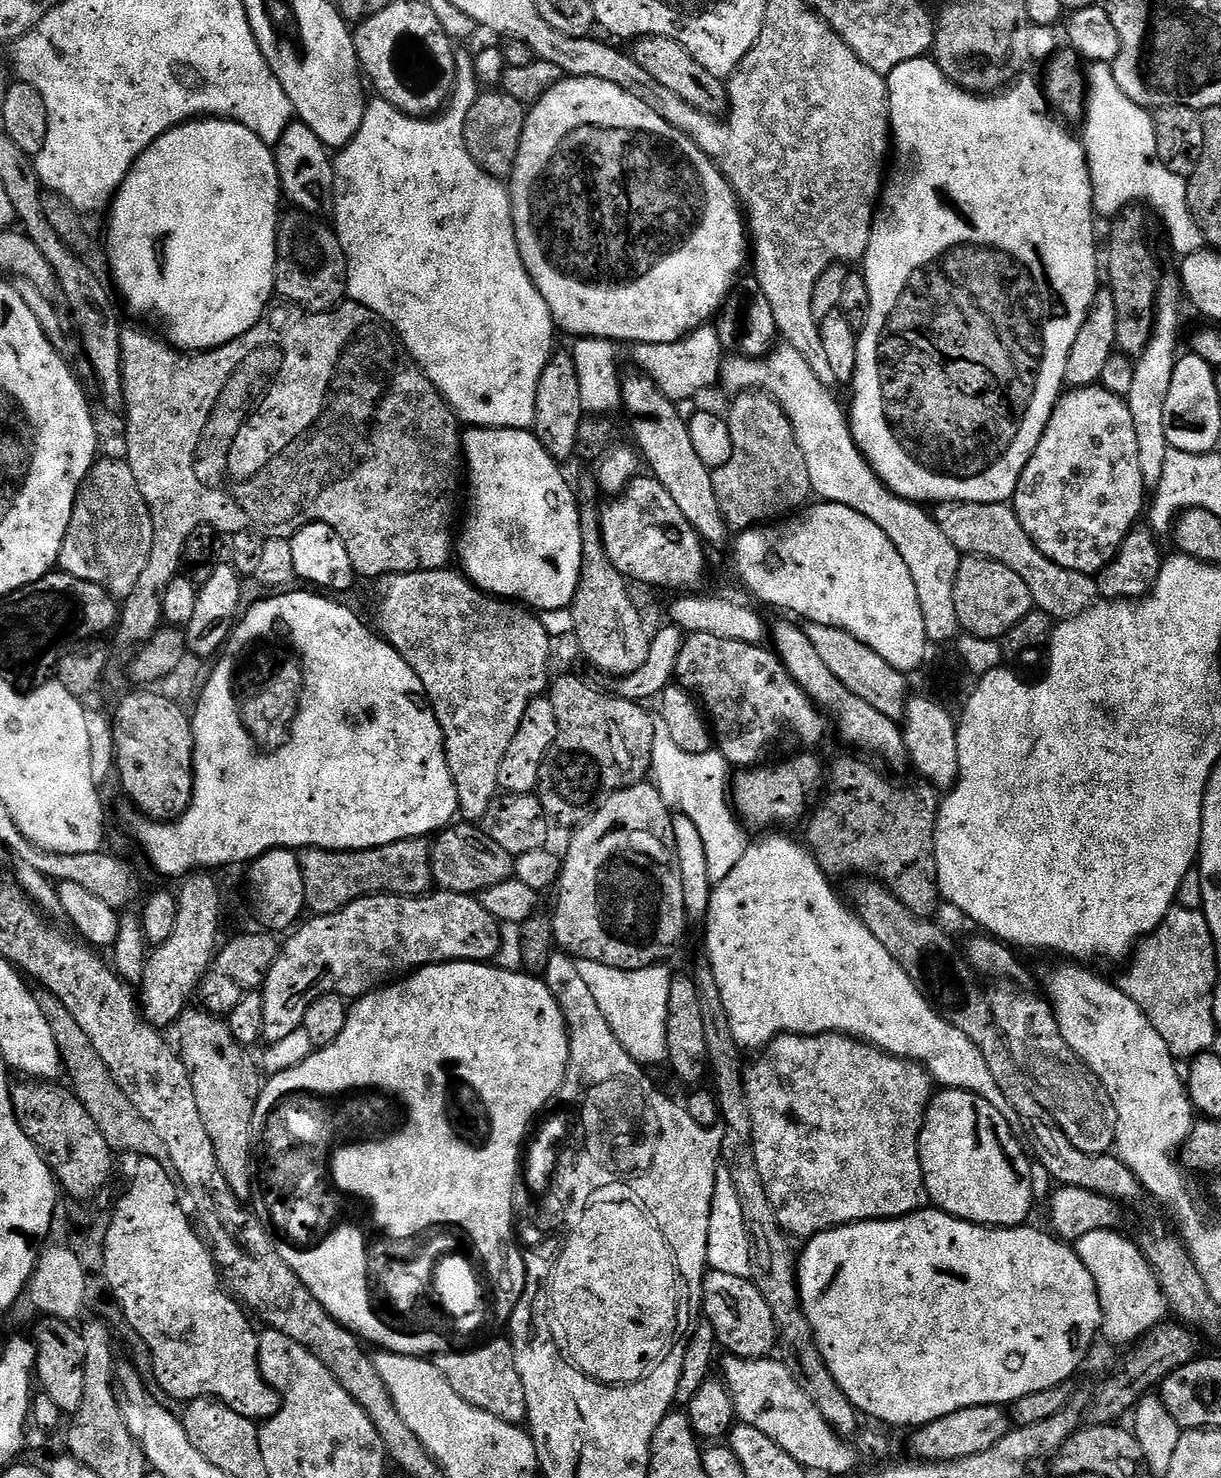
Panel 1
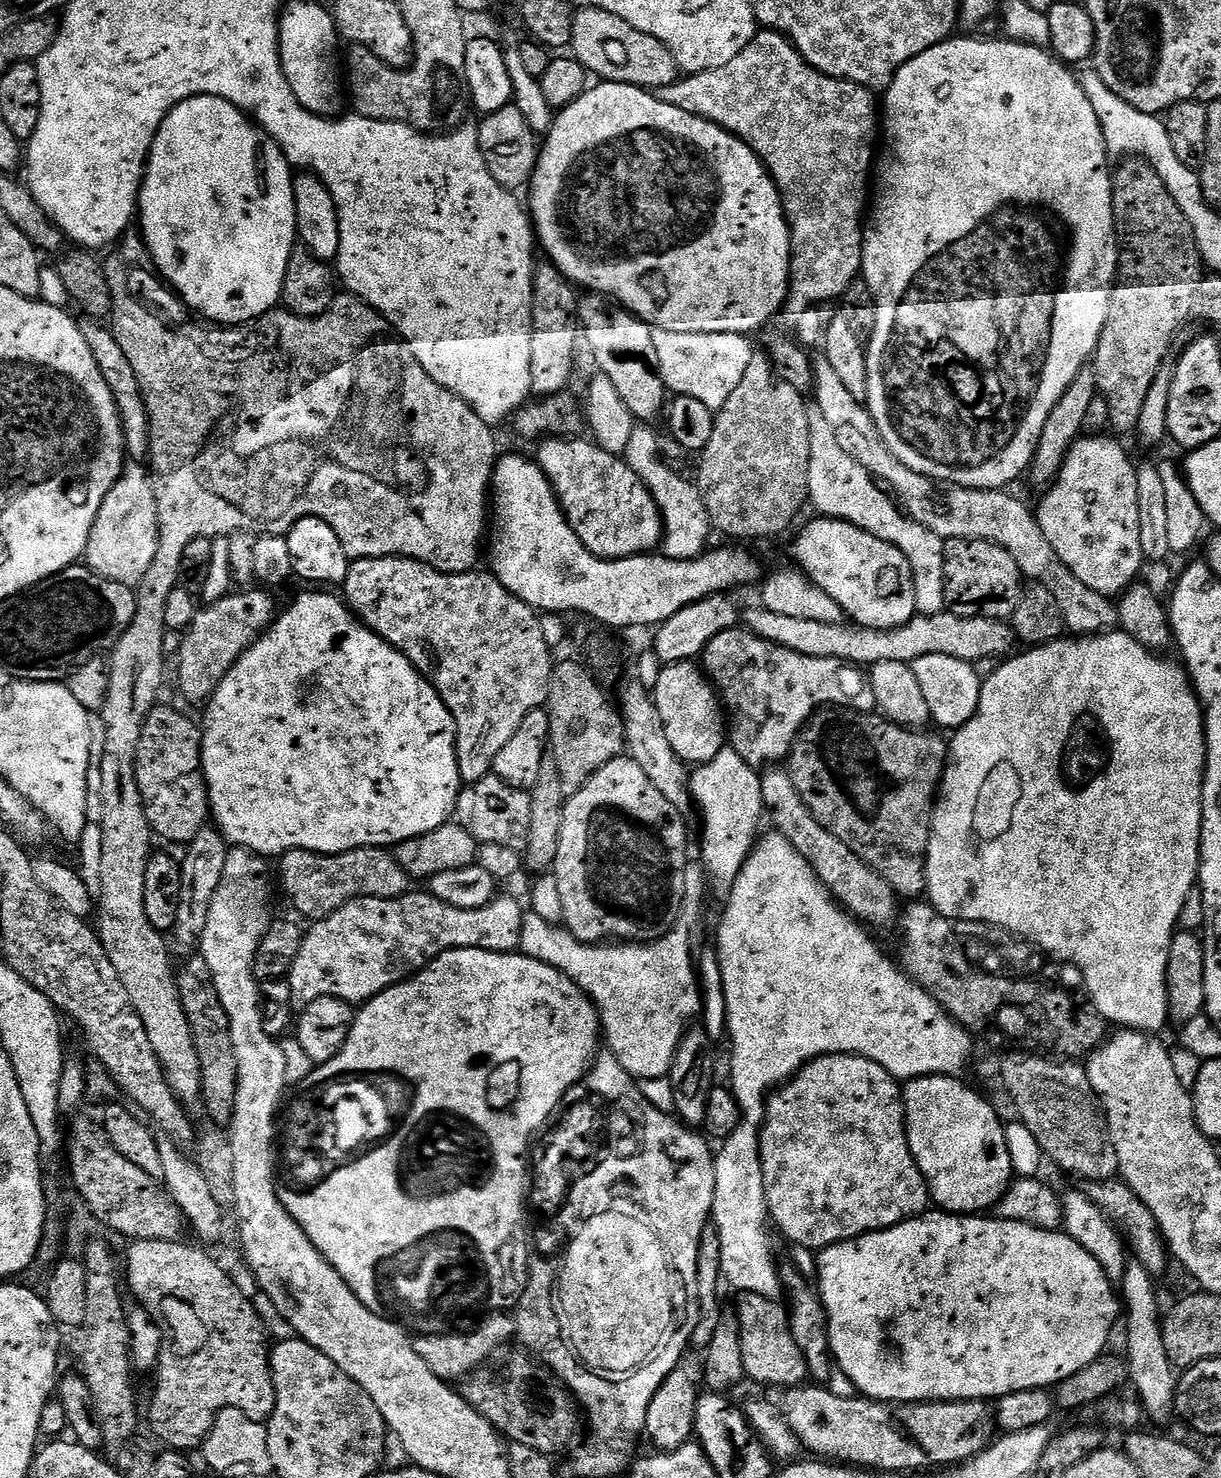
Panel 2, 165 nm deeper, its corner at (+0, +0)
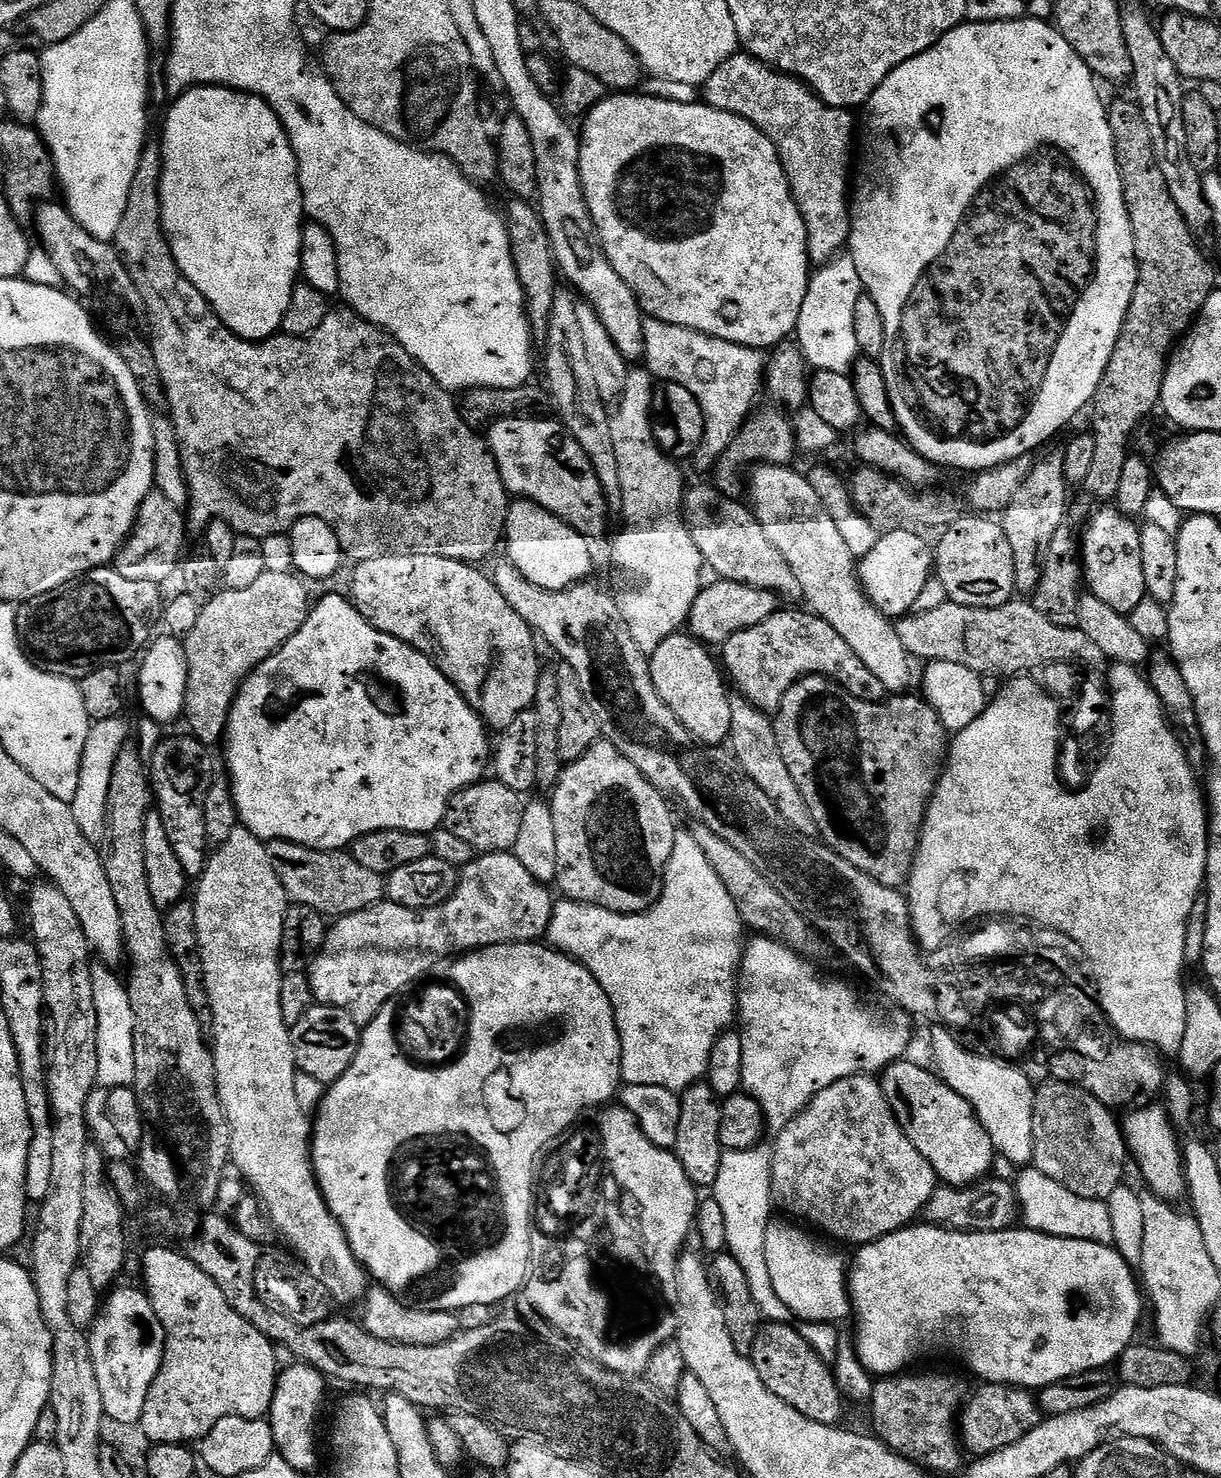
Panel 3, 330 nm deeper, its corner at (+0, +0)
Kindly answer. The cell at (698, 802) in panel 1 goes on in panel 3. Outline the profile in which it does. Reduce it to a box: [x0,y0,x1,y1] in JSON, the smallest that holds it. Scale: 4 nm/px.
[610,367,706,654]

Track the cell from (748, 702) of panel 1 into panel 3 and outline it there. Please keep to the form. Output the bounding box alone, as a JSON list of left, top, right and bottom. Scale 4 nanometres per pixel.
[722,611,885,714]

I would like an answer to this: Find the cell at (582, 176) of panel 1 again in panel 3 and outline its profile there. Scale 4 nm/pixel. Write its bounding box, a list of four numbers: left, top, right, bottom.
[580,94,810,350]

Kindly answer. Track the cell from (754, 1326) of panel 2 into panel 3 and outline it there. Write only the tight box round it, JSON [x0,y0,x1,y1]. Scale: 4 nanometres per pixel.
[750,1322,845,1425]

